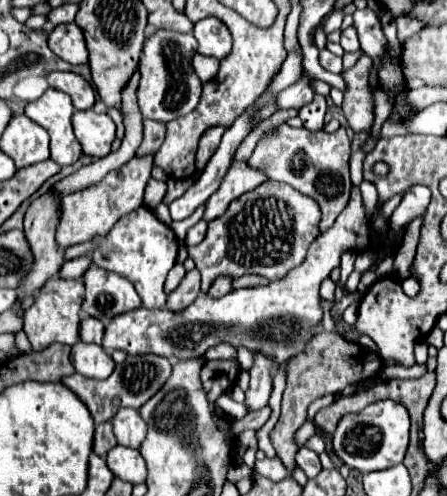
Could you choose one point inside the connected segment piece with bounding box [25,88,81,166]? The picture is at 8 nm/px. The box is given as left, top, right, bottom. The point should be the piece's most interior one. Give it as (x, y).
(53, 111)

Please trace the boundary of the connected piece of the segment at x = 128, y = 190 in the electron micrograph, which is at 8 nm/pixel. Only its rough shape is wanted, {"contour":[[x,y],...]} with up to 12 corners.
{"contour":[[151,156],[129,160],[99,184],[59,202],[57,244],[107,234],[143,206]]}

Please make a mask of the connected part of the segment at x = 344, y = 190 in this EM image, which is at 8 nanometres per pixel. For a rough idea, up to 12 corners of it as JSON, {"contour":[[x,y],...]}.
{"contour":[[283,124],[249,166],[311,196],[331,228],[351,194],[351,144]]}

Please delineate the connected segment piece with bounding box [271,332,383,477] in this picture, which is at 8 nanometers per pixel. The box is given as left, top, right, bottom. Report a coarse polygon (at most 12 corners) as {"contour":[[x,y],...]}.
{"contour":[[337,332],[291,358],[273,448],[288,477],[307,406],[375,378],[383,360]]}

